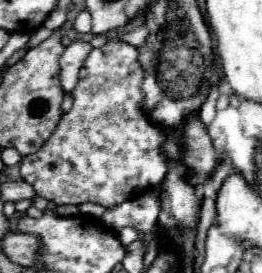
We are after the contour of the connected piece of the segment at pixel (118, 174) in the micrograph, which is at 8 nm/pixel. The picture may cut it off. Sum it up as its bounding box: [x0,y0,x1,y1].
[20,40,166,208]

